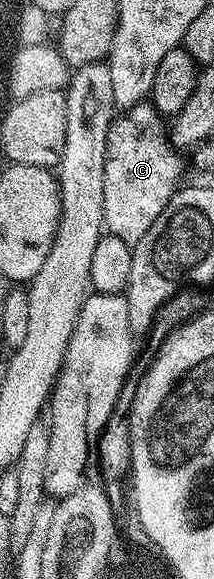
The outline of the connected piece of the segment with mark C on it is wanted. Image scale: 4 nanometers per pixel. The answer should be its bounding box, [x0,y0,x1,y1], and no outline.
[104,123,184,245]

